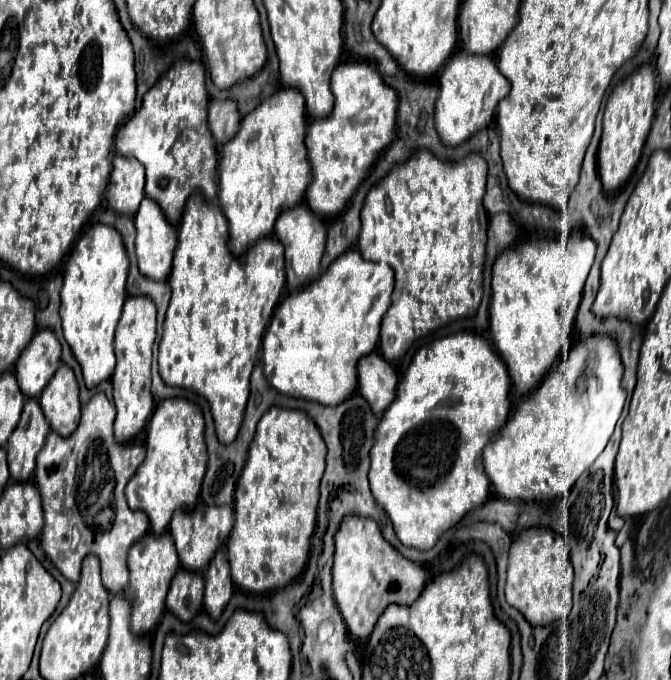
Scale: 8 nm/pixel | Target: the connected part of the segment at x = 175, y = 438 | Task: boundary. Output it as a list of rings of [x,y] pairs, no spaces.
[[[164,399],[156,405],[146,433],[146,459],[126,487],[128,507],[144,511],[150,521],[150,531],[162,535],[174,511],[190,511],[200,495],[200,485],[206,473],[206,443],[204,419],[200,409],[186,399]]]

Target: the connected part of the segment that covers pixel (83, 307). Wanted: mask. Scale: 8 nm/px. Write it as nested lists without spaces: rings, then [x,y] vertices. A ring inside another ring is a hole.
[[[92,225],[90,231],[86,231],[74,245],[74,251],[66,261],[60,307],[62,333],[74,359],[80,363],[88,389],[94,389],[114,373],[114,327],[126,301],[126,271],[128,259],[126,249],[122,247],[122,237],[114,231],[114,227],[106,225]]]

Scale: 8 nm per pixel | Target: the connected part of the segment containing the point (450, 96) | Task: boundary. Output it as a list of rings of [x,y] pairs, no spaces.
[[[456,53],[448,59],[446,67],[440,71],[440,93],[436,101],[436,131],[444,145],[458,147],[468,141],[474,133],[486,129],[494,121],[496,105],[510,91],[510,81],[498,71],[492,57]]]

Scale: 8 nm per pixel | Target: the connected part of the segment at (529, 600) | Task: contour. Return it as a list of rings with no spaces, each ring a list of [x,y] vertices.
[[[528,529],[514,539],[510,549],[506,601],[516,607],[532,627],[566,621],[572,609],[572,577],[574,569],[564,537],[552,533],[550,529]]]

